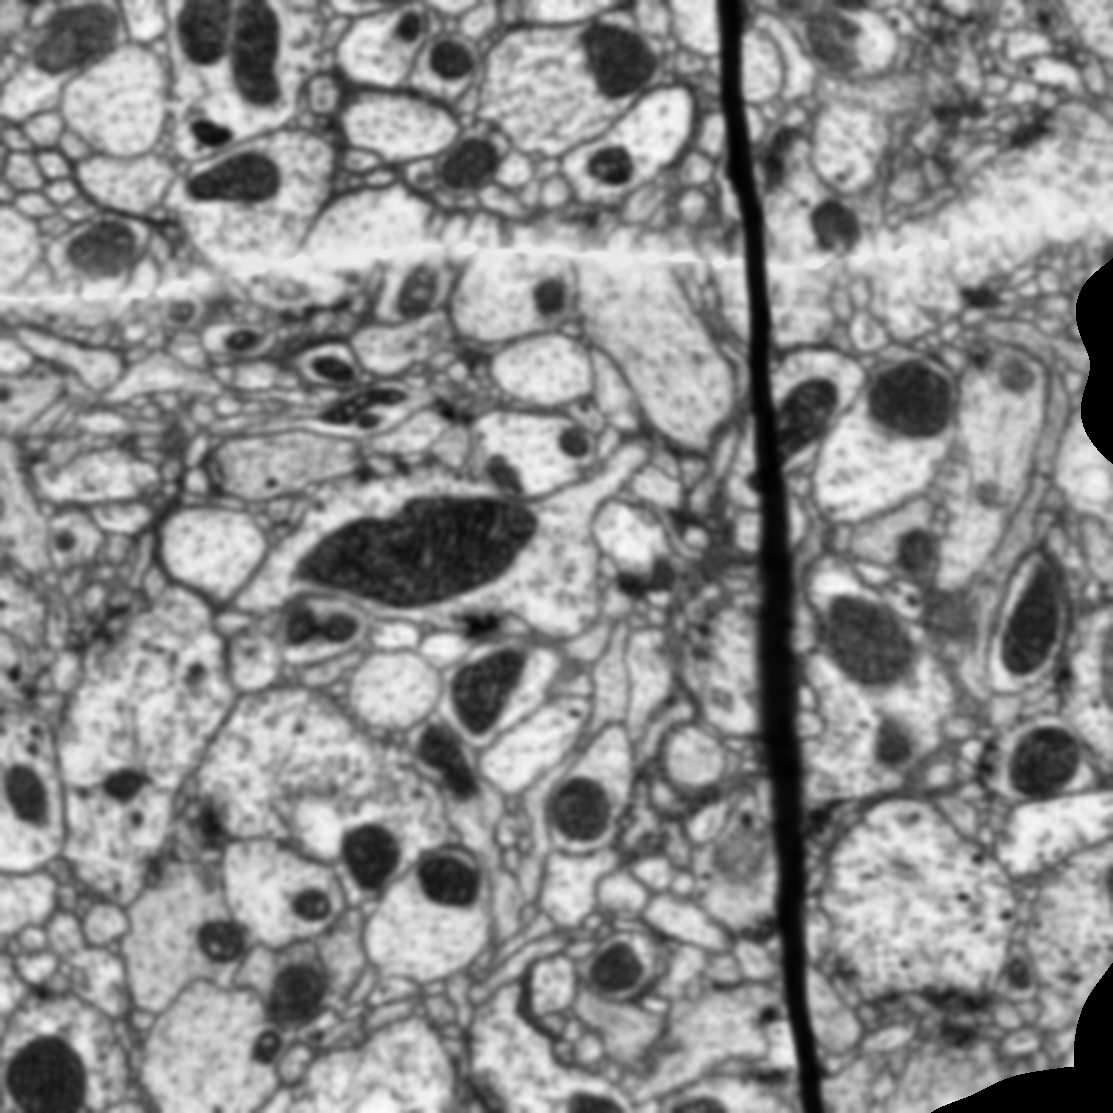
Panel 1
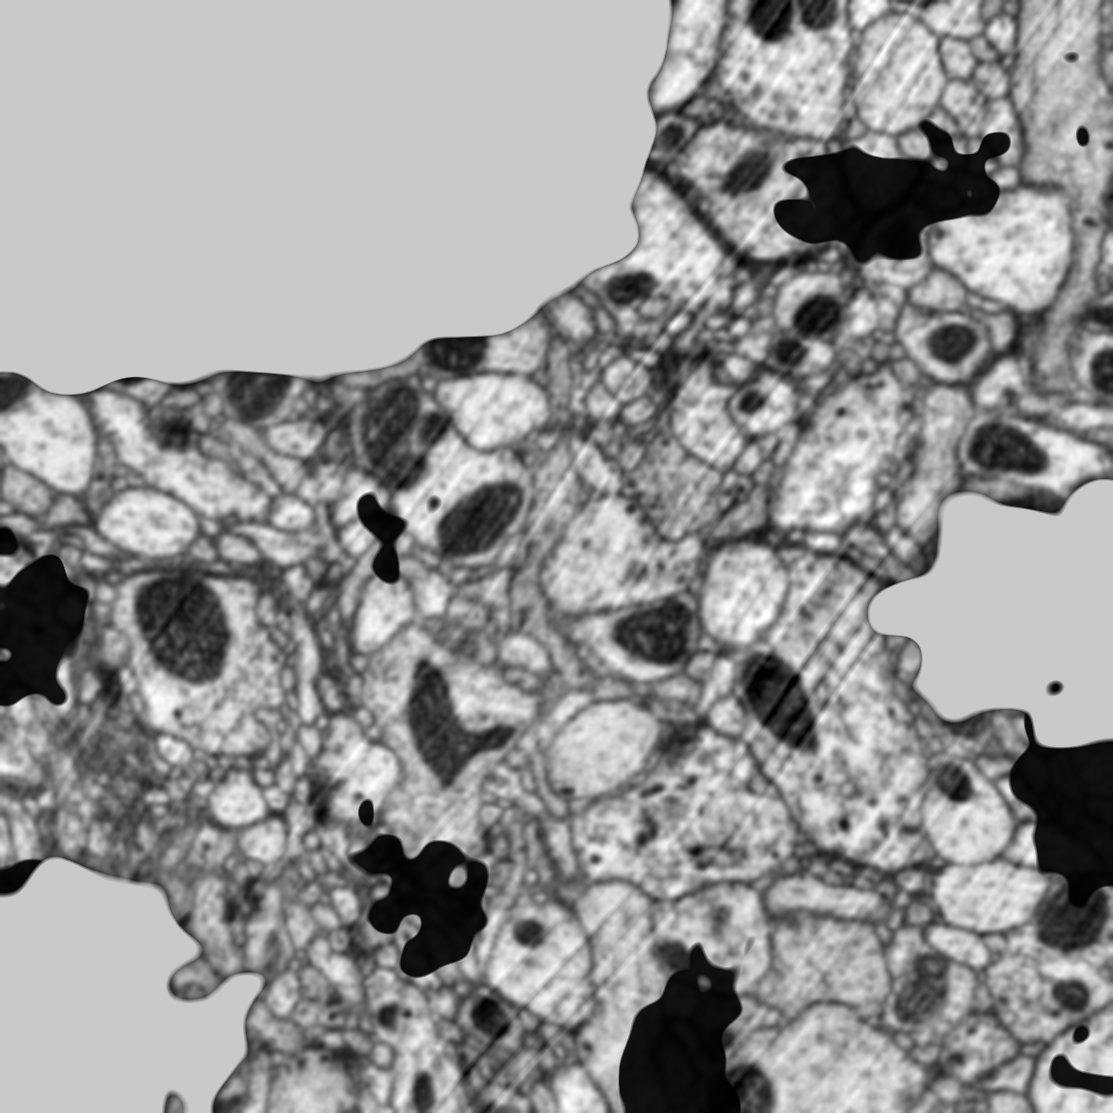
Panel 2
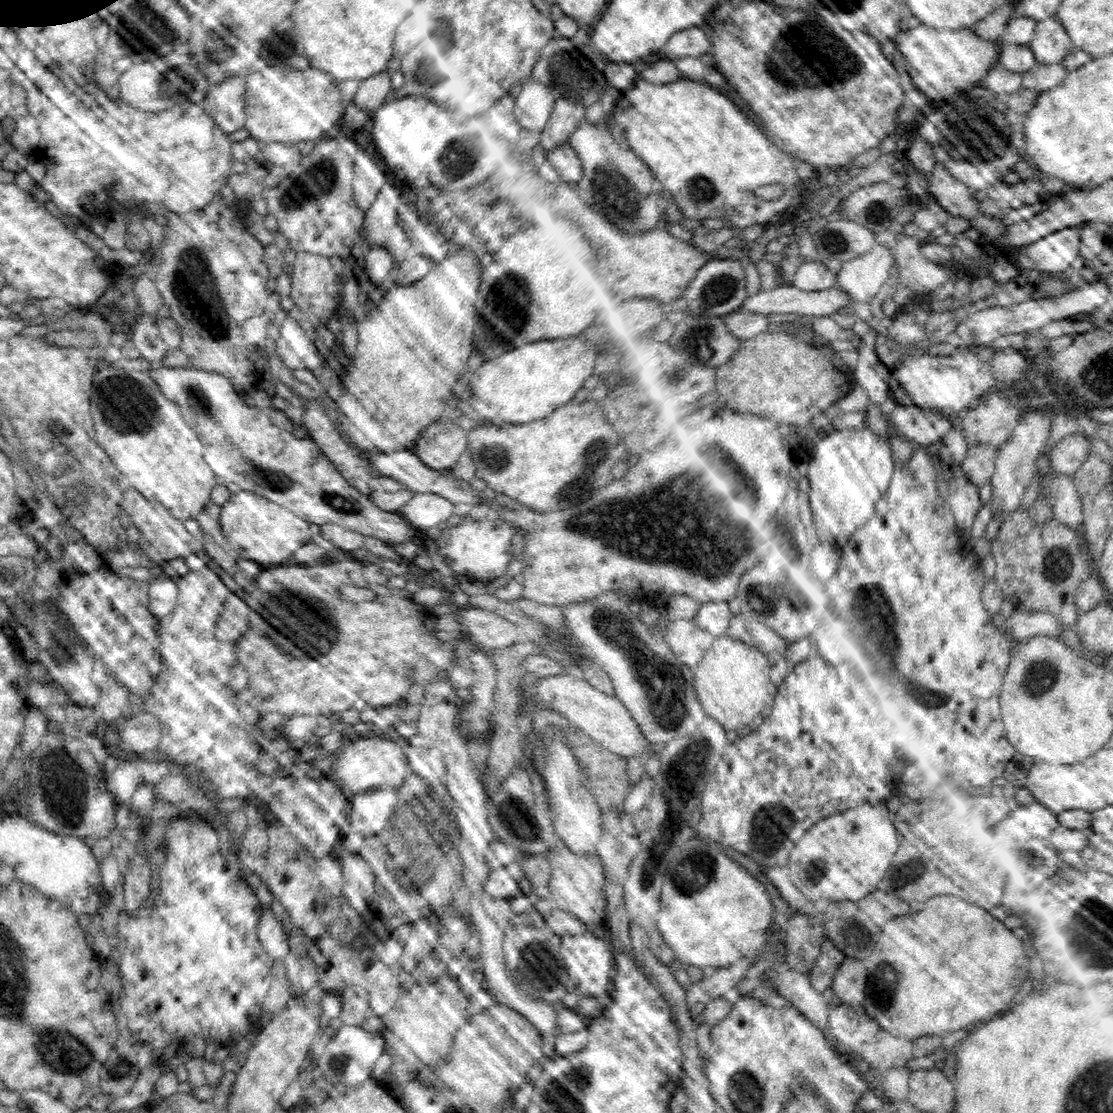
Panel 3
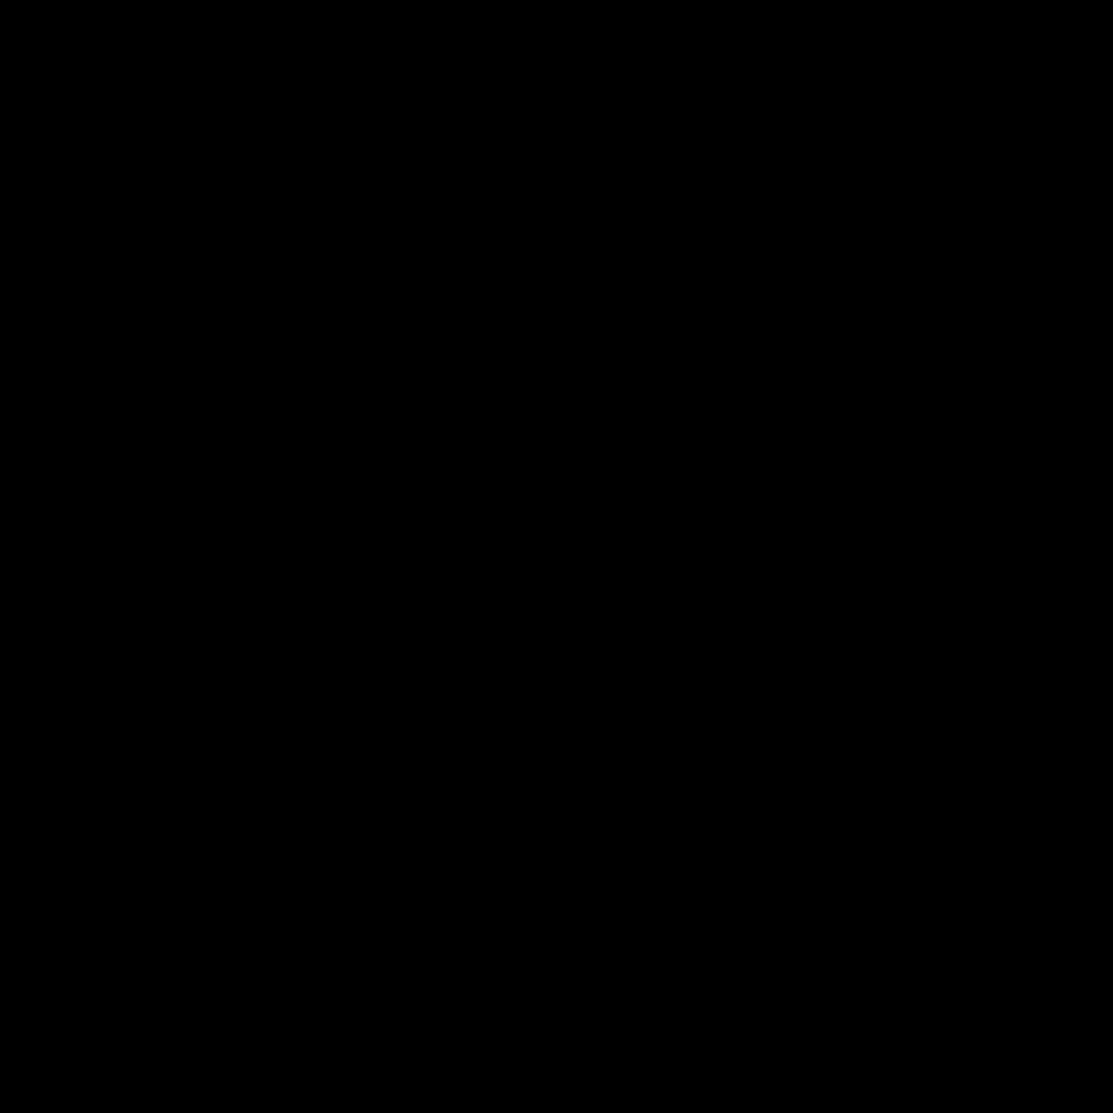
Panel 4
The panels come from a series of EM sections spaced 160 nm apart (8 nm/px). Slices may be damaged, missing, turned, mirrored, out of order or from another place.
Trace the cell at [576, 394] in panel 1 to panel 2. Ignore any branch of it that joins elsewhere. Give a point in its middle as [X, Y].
[490, 410]

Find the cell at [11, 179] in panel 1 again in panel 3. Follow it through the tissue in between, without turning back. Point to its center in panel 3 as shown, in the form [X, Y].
[1051, 44]

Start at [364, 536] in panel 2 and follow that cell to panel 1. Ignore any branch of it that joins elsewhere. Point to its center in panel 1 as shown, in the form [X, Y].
[652, 484]

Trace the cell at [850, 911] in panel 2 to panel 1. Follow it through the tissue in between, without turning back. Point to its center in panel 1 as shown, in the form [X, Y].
[101, 925]

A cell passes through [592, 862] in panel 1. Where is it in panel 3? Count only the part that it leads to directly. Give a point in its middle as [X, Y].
[577, 886]

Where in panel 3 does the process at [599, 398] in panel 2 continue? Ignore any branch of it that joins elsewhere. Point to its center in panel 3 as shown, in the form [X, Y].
[635, 314]

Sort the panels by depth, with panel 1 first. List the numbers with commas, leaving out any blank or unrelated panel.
1, 3, 2

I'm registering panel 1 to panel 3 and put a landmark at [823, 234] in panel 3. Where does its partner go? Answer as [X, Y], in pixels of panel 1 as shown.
[239, 336]

